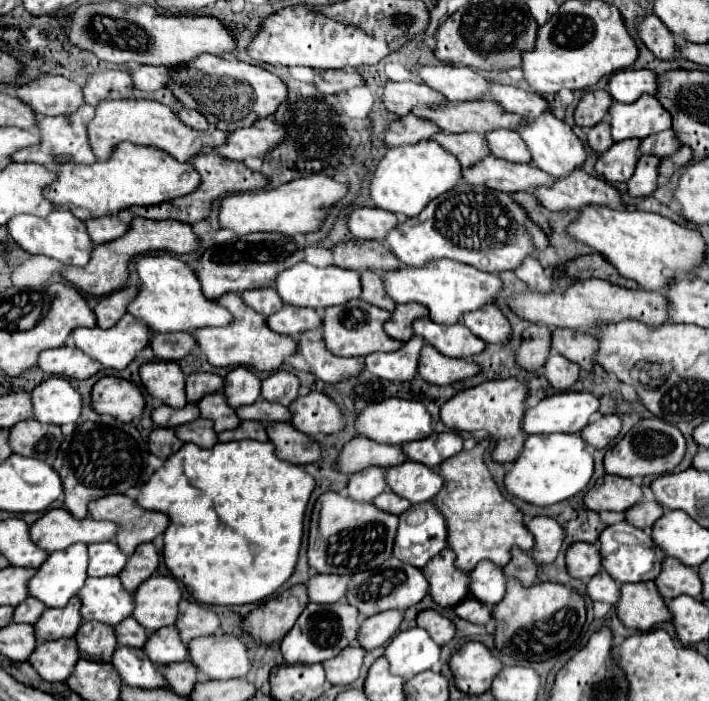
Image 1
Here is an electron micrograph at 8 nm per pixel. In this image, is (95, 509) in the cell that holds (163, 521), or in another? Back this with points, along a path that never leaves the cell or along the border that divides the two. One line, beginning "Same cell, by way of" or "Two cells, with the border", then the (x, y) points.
Same cell, by way of (129, 516)

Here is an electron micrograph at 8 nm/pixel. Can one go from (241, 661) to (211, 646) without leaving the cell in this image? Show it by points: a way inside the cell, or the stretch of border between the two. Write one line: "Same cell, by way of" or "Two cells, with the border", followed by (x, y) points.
Same cell, by way of (227, 649)

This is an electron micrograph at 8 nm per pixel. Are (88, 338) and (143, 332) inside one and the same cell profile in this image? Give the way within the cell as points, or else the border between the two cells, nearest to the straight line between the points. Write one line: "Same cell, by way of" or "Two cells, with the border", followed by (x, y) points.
Same cell, by way of (116, 338)

